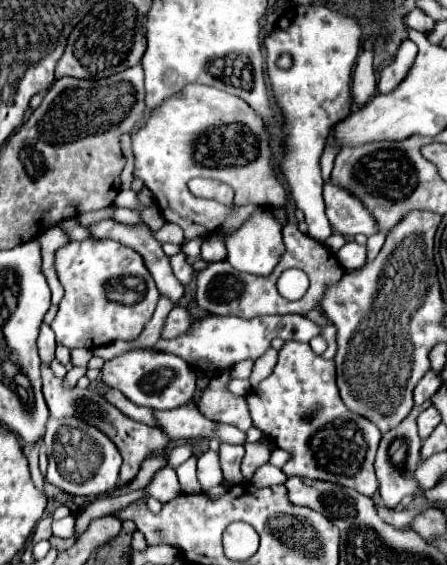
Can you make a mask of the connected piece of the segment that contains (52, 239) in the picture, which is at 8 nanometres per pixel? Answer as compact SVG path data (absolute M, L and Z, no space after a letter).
M53 226L53 228L47 228L41 236L37 236L37 242L41 244L41 258L43 258L41 270L51 288L51 304L59 304L59 300L63 298L63 288L55 274L55 252L59 246L63 246L63 242L67 244L69 238L59 226Z

